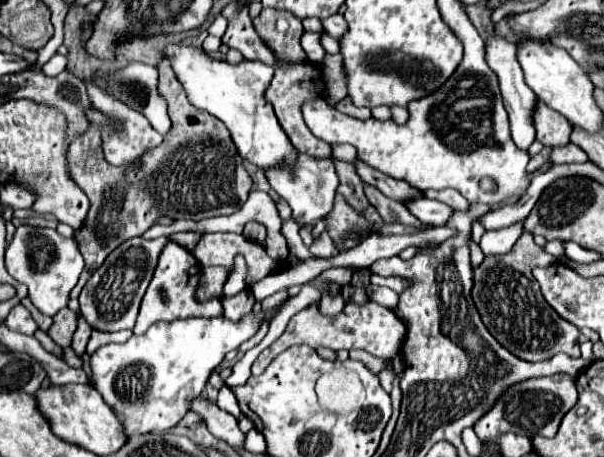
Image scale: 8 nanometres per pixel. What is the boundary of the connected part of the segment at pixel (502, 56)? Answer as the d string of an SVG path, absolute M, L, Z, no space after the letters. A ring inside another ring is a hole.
M494 30L492 36L486 40L486 62L492 68L492 72L498 76L504 106L506 106L506 112L510 116L512 138L514 138L518 148L526 150L536 140L534 138L534 126L532 126L532 112L534 112L534 106L536 106L536 94L524 82L524 74L522 74L520 64L516 60L516 46L512 42L508 42L504 36L498 36L496 30Z

